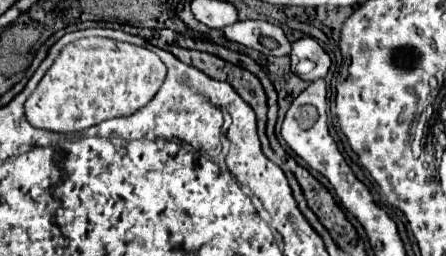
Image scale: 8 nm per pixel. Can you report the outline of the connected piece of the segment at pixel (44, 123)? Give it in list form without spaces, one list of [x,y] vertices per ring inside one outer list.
[[[86,37],[67,44],[25,102],[27,120],[35,128],[79,132],[107,118],[129,116],[143,108],[165,80],[165,64],[147,48],[104,37]]]

